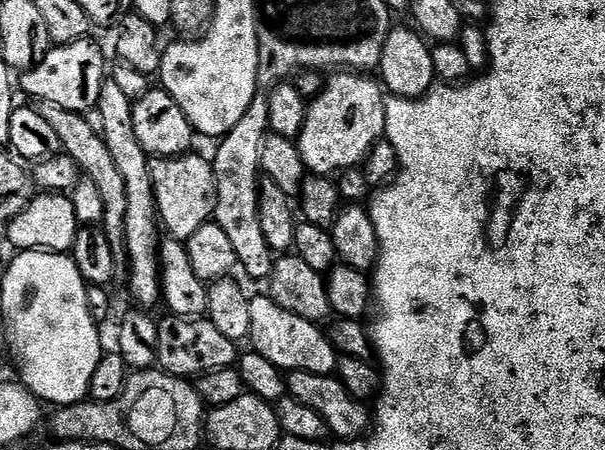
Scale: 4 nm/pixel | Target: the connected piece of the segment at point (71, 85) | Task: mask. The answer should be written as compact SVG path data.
M86 37L74 43L63 43L50 46L48 53L34 67L30 67L19 79L19 87L26 91L31 98L37 99L41 103L59 105L59 109L68 111L89 112L96 108L99 101L99 93L103 93L103 85L107 78L107 67L105 71L105 55L101 52L101 47L97 43L92 43L92 38Z

